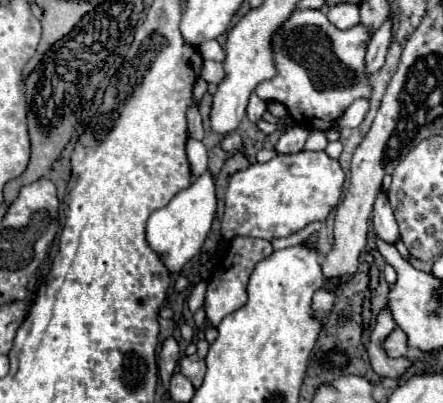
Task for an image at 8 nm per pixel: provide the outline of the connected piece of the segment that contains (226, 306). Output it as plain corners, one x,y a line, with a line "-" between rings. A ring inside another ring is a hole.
235,237
229,241
229,249
221,261
221,267
217,273
211,275
211,281
207,285
207,295
205,295
205,313
211,325
219,325
223,317
227,317
231,311
237,311
247,303
247,281
251,271
255,269
255,263
267,259
273,253
273,247
265,239
253,239
253,237

